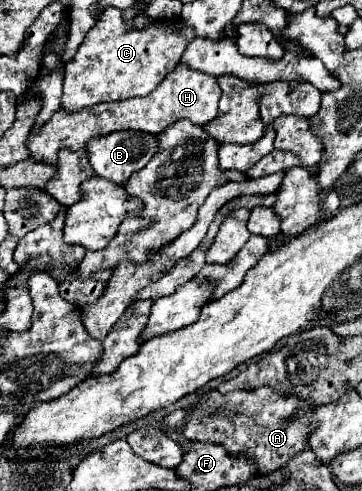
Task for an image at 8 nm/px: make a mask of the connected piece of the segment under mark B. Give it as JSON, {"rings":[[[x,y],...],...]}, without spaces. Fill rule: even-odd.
{"rings":[[[116,131],[102,137],[94,137],[86,143],[86,153],[90,159],[90,165],[98,177],[110,179],[118,185],[126,183],[132,173],[146,167],[146,163],[152,159],[152,155],[158,151],[158,141],[150,133],[142,131]]]}

